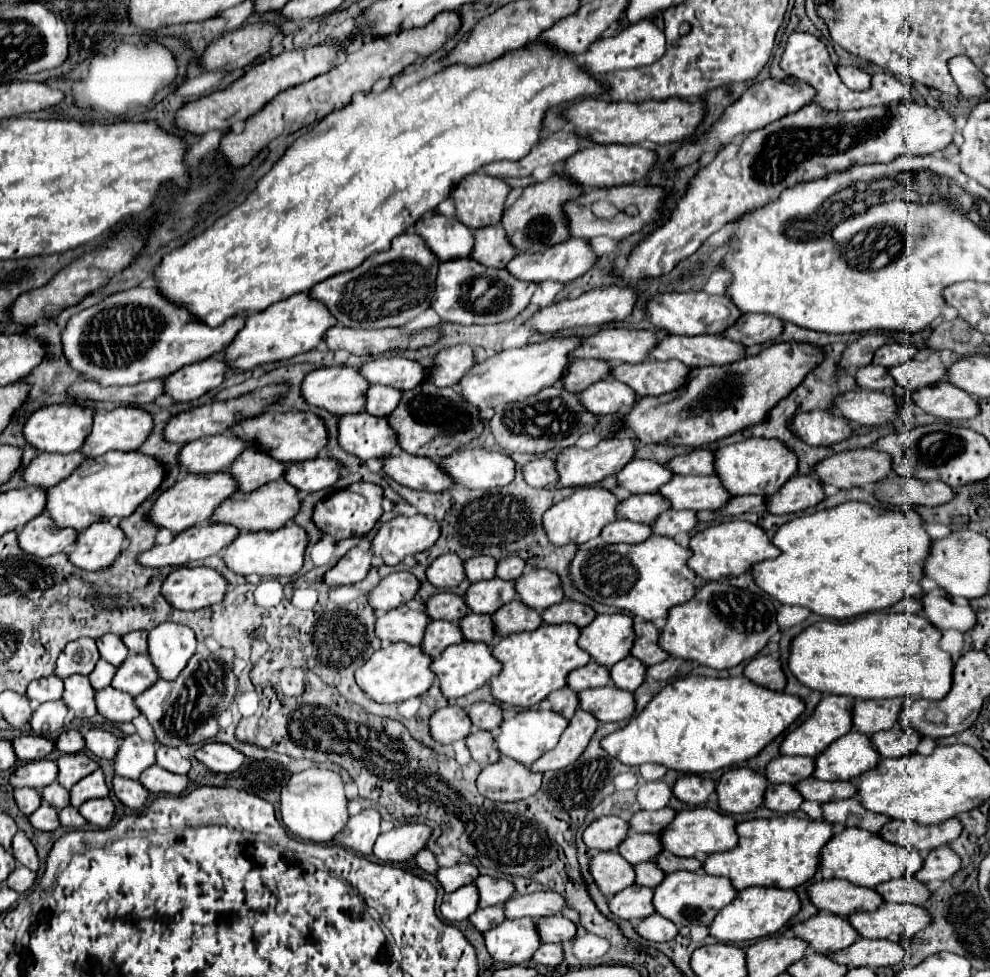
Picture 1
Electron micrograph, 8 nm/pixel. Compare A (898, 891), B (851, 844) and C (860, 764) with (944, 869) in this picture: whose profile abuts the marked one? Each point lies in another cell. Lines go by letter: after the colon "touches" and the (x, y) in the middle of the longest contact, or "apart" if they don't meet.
A: touches (919, 880)
B: touches (919, 868)
C: apart

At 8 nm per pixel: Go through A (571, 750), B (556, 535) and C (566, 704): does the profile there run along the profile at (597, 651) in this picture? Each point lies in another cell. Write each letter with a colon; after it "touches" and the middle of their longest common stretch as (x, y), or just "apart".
A: apart
B: apart
C: apart

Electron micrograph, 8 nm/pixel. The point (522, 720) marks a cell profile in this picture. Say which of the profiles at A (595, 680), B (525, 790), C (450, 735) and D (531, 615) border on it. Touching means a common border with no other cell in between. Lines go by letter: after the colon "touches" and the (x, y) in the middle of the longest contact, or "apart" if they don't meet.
A: apart
B: touches (515, 760)
C: apart
D: apart

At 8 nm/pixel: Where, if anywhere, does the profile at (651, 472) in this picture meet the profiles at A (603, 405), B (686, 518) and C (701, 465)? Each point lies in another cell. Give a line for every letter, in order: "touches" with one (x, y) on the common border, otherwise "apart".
A: apart
B: apart
C: touches (670, 469)

